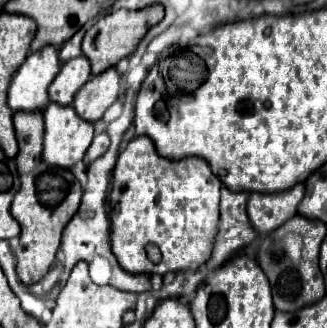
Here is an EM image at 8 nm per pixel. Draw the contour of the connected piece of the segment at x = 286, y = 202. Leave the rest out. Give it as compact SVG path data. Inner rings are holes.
M303 184L277 194L251 194L247 202L247 216L257 234L269 234L297 214L297 204L303 198Z

